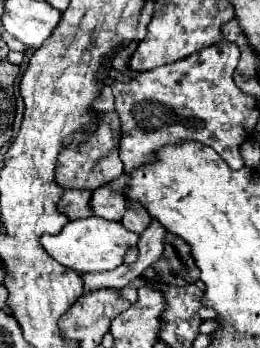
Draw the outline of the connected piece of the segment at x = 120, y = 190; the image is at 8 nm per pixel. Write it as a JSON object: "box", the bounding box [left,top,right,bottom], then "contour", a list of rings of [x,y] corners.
{"box":[92,174,130,220],"contour":[[[122,174],[114,182],[96,188],[92,194],[94,214],[106,220],[122,220],[124,210],[128,206],[128,196],[124,192],[128,188],[128,182],[130,182],[128,174]]]}

